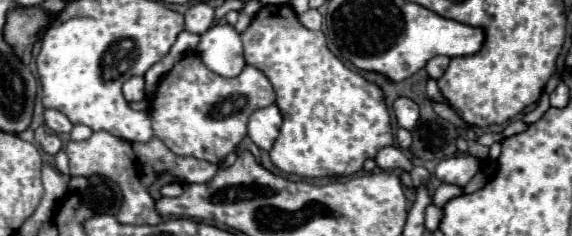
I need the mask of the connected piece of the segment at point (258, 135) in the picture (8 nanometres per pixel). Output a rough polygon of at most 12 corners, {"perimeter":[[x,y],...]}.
{"perimeter":[[276,104],[256,110],[248,136],[270,150],[282,126]]}

